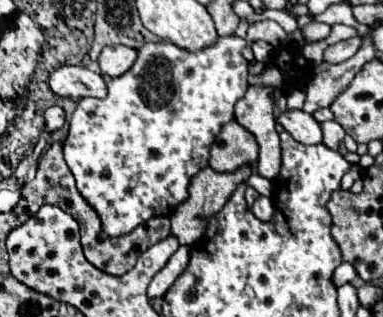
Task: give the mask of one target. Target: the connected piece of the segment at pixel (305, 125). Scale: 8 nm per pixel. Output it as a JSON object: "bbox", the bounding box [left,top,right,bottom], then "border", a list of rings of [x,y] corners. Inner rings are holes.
{"bbox":[278,111,322,145],"border":[[[286,111],[278,117],[278,123],[302,145],[320,145],[322,143],[322,129],[320,123],[304,113],[304,111]]]}

